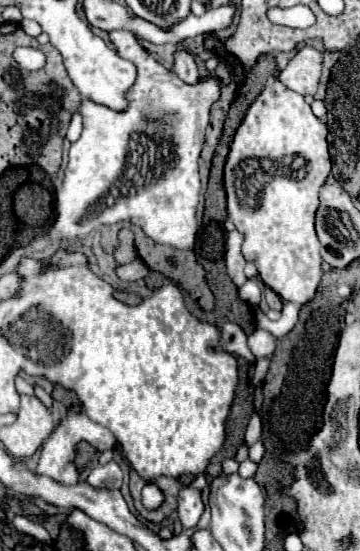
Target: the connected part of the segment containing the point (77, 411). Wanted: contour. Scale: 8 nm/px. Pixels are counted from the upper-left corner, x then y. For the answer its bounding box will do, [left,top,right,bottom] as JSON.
[37,405,115,485]

